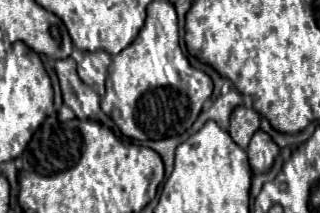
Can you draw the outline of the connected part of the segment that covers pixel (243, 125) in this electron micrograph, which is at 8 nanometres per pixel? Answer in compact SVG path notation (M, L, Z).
M240 105L232 111L228 133L234 139L234 143L238 143L242 149L246 149L252 135L258 131L258 127L260 127L260 115L254 109Z

